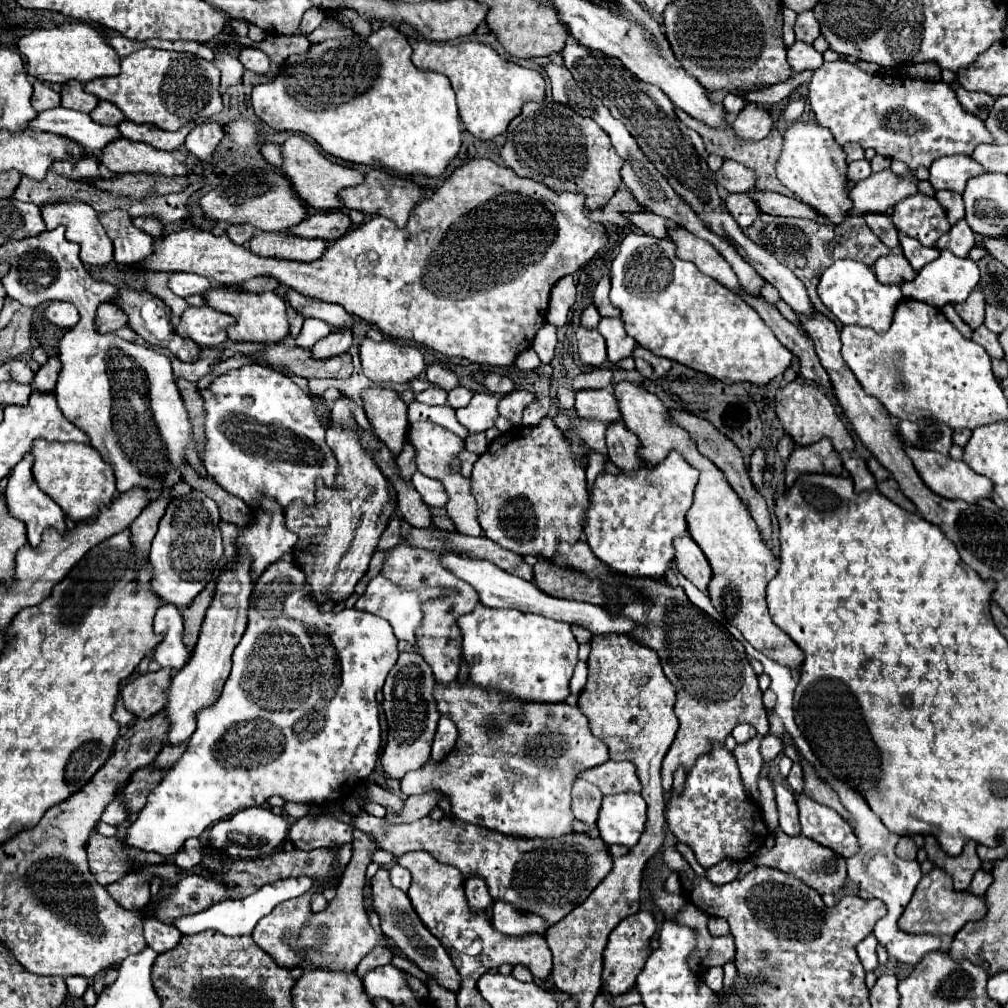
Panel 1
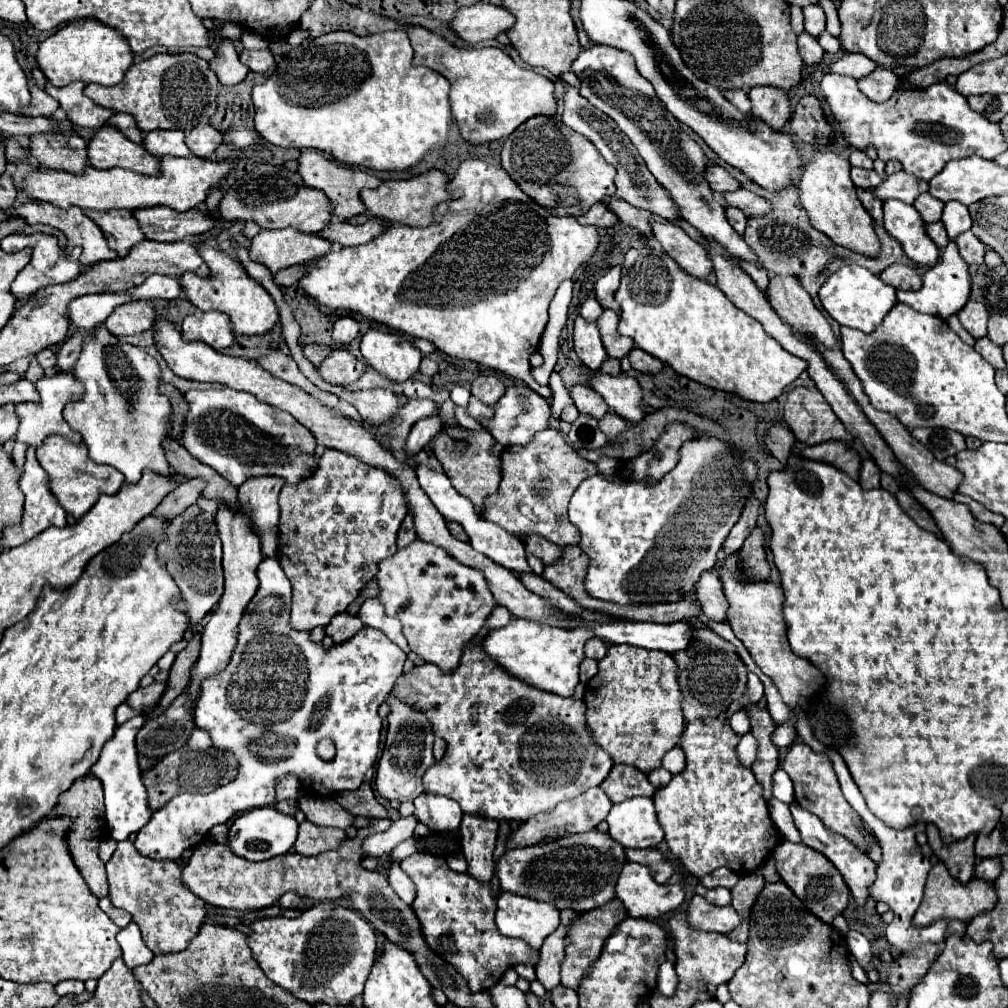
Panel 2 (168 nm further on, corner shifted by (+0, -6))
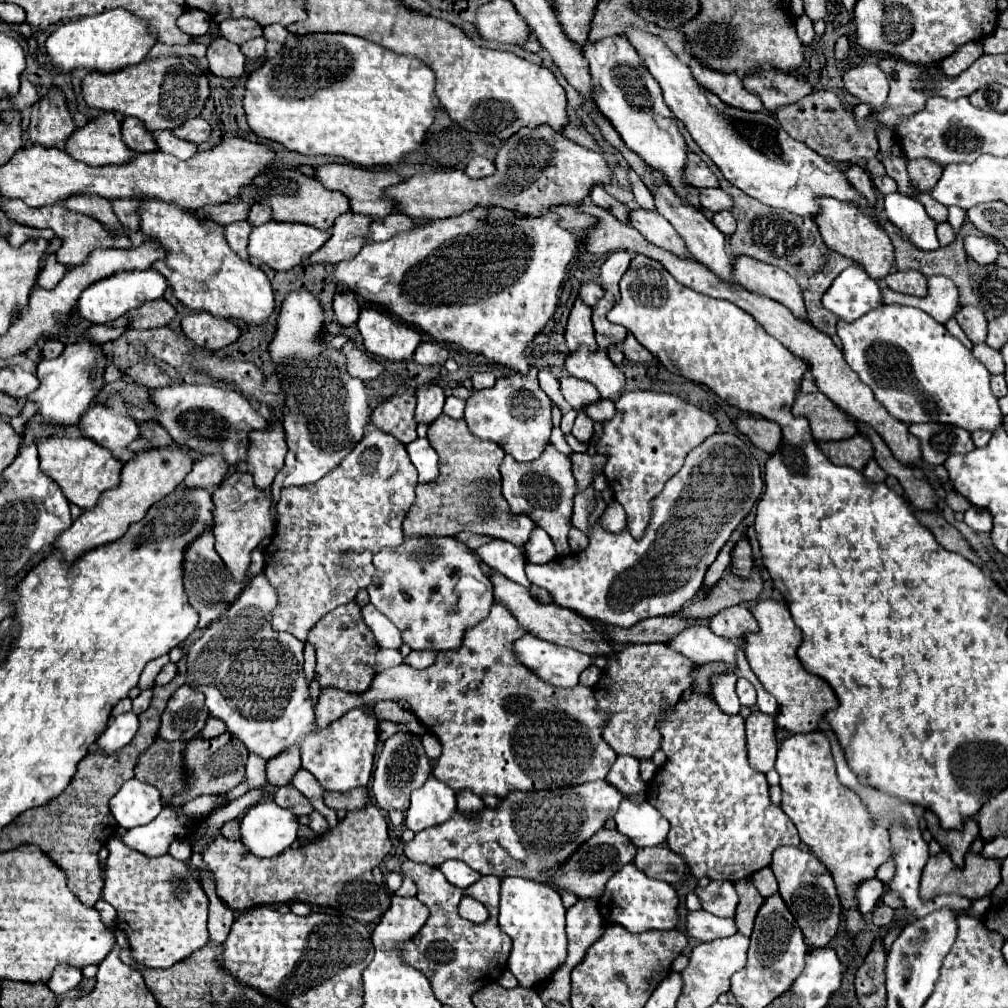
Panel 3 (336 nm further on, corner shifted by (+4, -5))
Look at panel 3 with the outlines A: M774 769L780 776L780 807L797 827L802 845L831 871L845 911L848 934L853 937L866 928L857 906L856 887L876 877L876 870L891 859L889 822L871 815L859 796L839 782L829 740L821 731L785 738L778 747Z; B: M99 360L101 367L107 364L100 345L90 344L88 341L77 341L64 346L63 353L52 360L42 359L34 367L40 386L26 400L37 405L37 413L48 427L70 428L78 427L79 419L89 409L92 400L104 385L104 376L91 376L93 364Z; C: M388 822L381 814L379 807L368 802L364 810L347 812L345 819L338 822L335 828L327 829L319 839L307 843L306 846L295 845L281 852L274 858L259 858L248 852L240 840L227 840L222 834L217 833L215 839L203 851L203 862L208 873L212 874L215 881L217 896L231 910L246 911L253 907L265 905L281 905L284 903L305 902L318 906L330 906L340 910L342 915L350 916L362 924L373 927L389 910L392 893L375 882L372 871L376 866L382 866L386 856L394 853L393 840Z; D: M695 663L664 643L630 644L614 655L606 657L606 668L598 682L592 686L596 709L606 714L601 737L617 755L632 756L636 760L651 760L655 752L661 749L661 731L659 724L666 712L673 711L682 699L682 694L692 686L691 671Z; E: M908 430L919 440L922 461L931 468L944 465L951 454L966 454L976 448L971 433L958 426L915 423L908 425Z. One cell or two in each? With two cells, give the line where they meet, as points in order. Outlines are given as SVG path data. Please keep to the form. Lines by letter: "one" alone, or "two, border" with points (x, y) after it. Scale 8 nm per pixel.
A: one
B: one
C: one
D: one
E: one

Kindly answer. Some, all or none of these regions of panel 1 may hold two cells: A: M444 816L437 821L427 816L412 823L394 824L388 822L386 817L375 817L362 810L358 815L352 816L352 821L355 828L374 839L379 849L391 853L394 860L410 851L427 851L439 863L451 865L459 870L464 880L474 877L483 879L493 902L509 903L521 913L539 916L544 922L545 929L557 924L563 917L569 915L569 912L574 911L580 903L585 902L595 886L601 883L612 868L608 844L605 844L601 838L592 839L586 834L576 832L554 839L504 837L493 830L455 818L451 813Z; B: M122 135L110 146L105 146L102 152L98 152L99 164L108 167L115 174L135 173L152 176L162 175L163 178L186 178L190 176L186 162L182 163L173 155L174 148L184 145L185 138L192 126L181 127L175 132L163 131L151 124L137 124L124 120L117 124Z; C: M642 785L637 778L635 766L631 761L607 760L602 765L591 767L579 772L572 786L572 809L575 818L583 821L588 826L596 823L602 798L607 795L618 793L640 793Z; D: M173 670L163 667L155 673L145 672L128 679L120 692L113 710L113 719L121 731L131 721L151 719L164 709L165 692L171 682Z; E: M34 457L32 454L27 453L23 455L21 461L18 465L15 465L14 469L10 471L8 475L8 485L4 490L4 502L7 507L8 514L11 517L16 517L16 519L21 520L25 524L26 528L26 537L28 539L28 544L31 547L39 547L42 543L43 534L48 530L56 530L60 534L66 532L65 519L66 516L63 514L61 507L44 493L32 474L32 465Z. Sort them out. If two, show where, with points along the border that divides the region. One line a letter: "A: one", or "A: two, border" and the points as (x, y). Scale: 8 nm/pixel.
A: one
B: two, border (122, 137), (146, 142), (156, 148), (171, 152)
C: two, border (577, 777), (592, 783), (603, 796)
D: two, border (120, 695), (124, 707), (135, 719)
E: one

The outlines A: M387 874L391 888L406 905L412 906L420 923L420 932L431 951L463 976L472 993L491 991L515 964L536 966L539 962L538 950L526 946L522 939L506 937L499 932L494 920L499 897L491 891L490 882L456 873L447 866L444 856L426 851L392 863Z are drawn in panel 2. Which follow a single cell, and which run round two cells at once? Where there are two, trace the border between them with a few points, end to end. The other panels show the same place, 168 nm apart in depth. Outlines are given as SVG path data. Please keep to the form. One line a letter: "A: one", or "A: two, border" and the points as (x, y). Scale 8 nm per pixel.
A: two, border (398, 862), (400, 868), (415, 885), (415, 896), (412, 900), (412, 905)

